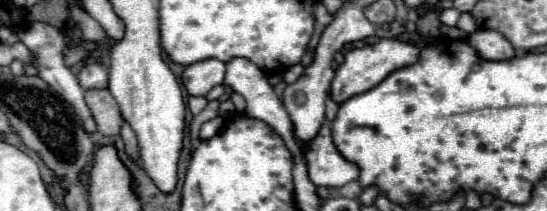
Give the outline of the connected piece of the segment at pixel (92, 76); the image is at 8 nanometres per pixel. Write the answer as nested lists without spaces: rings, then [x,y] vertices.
[[[87,64],[81,72],[79,72],[79,84],[85,90],[95,90],[95,88],[107,88],[109,84],[109,74],[101,64]]]

